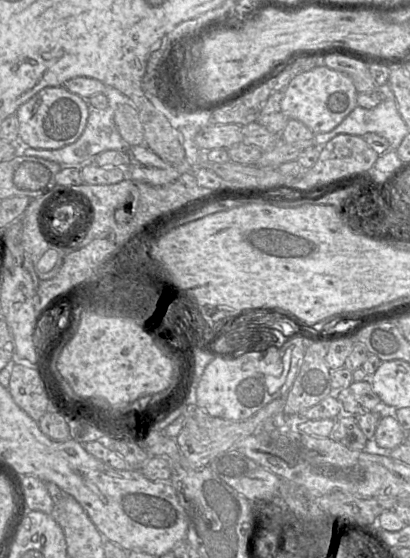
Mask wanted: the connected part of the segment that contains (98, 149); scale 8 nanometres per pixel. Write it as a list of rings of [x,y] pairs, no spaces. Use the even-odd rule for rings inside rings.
[[[88,100],[89,116],[86,126],[80,137],[73,143],[59,149],[35,149],[32,147],[21,147],[20,152],[25,156],[40,157],[56,162],[62,167],[82,167],[85,164],[92,164],[96,155],[107,150],[128,151],[130,145],[122,138],[114,121],[114,109],[94,108]]]

